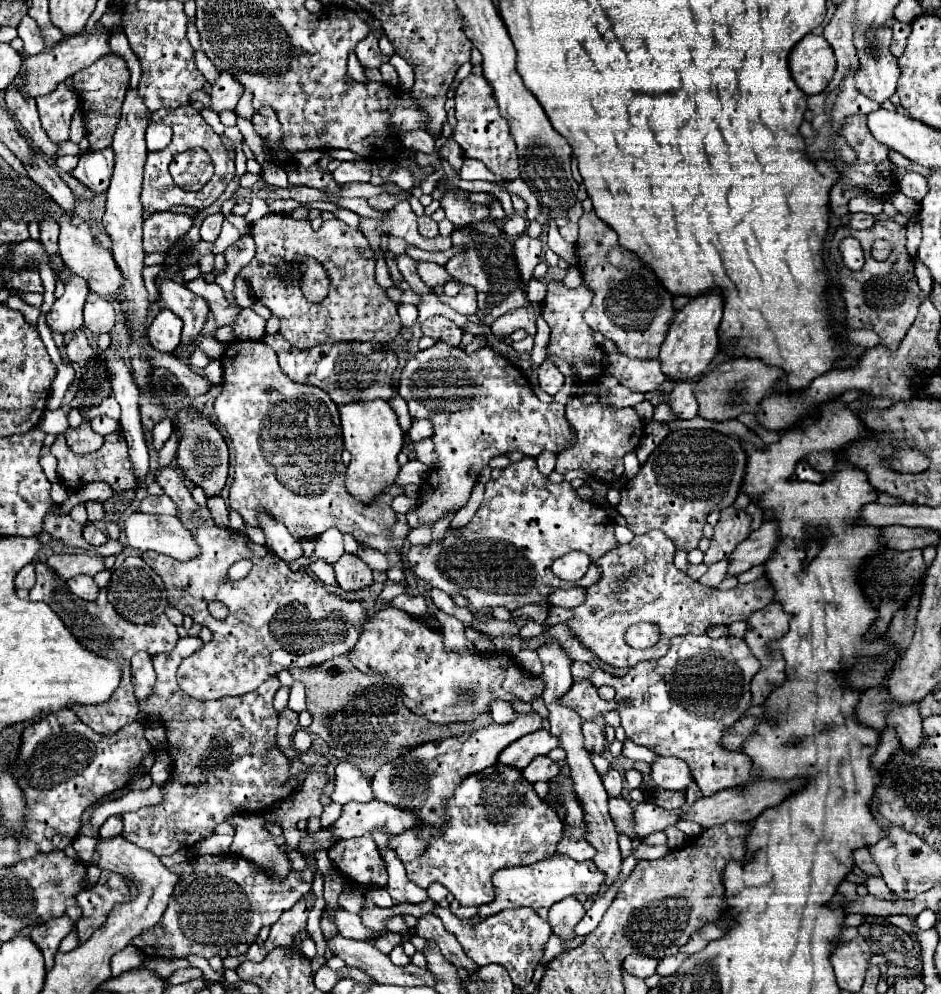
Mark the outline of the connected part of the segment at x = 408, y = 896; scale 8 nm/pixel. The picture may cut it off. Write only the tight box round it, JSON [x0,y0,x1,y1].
[367,831,429,903]

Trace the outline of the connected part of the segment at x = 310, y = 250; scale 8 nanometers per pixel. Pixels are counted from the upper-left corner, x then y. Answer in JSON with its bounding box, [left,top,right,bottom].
[245,213,401,349]

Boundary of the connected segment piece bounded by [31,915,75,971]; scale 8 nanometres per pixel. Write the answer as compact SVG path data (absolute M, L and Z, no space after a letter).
M61 915L61 917L49 919L43 925L37 925L31 931L31 939L35 939L37 947L45 955L45 969L47 971L53 967L53 957L55 957L55 953L59 949L59 943L71 933L73 927L75 927L75 921L69 919L67 915Z

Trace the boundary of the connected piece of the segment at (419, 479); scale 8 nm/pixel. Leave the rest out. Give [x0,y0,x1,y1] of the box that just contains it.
[393,461,425,485]

